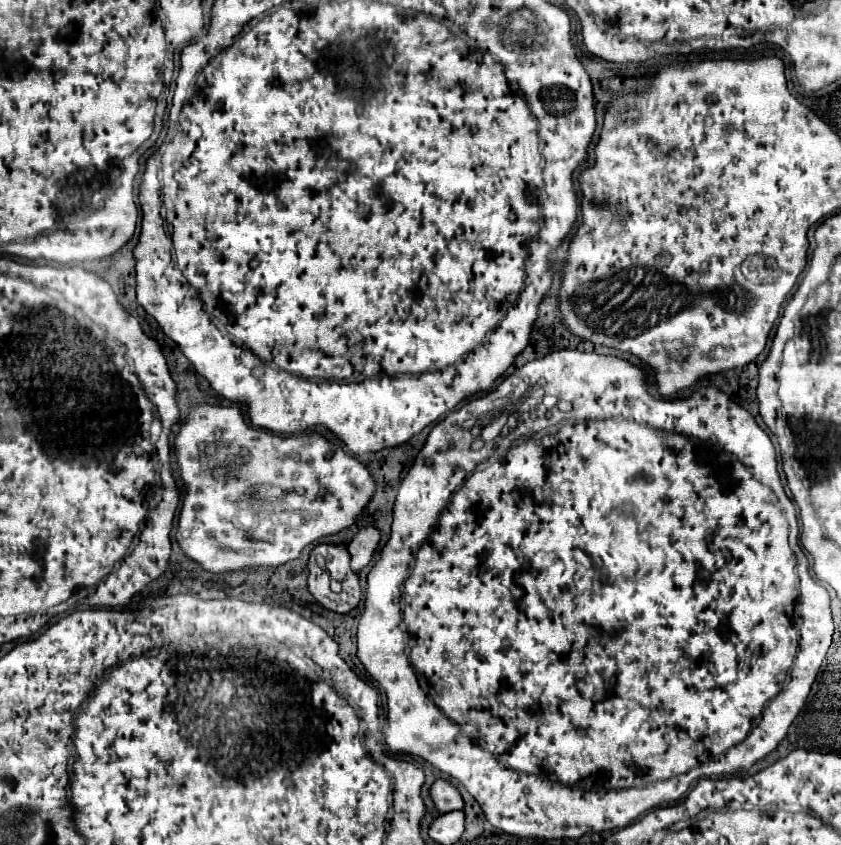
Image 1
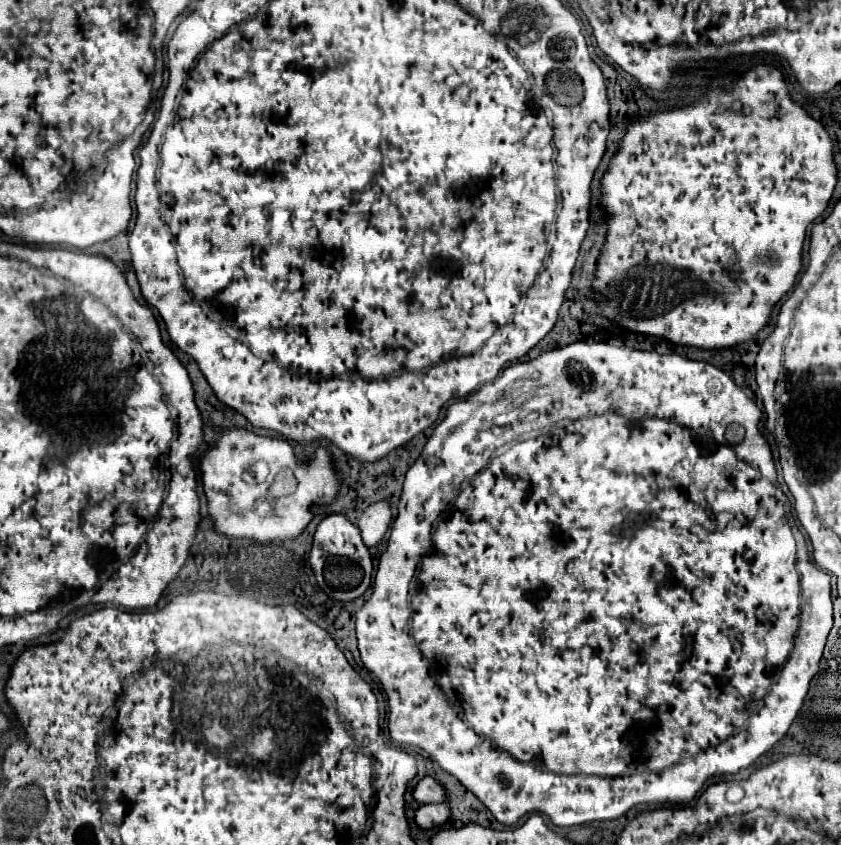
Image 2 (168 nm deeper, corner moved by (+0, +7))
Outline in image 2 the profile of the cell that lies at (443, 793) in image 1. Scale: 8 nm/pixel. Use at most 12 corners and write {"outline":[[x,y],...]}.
{"outline":[[433,777],[413,787],[419,803],[443,803],[445,789]]}

